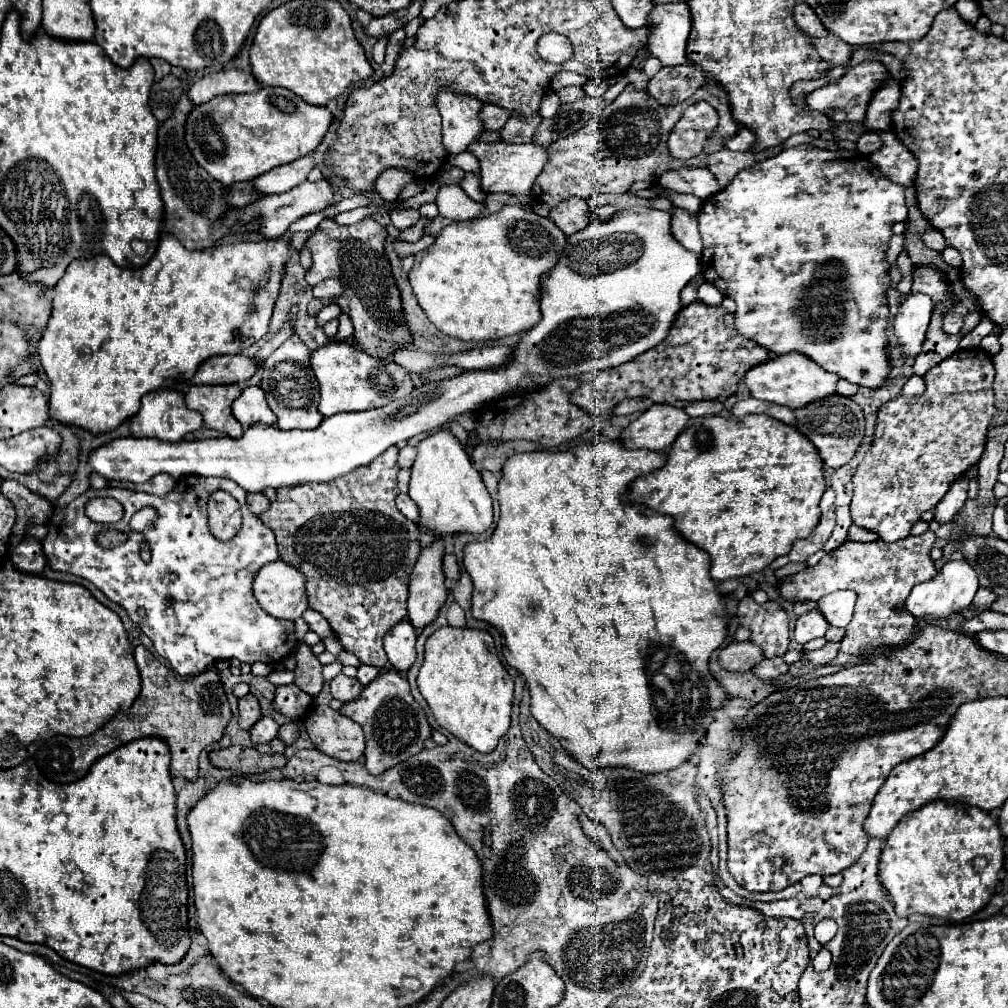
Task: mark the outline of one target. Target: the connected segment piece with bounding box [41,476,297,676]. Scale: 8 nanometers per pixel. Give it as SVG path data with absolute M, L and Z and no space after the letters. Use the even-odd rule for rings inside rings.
M183 476L183 478L179 478L177 486L163 498L155 498L151 494L131 492L131 490L123 490L123 488L103 488L103 490L89 488L85 494L75 498L67 506L67 510L55 512L51 516L51 520L47 522L49 534L47 534L45 540L41 540L41 544L43 544L45 556L47 556L53 570L71 572L75 576L87 578L109 600L121 604L127 610L129 618L149 636L149 640L153 642L157 654L161 658L165 658L179 676L199 674L207 666L211 666L219 660L231 660L231 658L237 658L239 662L247 662L247 664L253 664L253 662L275 664L281 658L289 656L297 648L297 638L295 638L291 620L279 620L279 618L269 616L267 612L261 610L261 606L257 604L257 600L253 596L251 584L253 584L253 578L255 578L257 570L261 566L269 564L269 562L279 560L279 552L277 552L277 544L275 544L275 534L267 526L263 526L263 522L259 518L251 516L245 498L247 498L247 494L235 482L223 480L223 478L203 478L203 476ZM215 490L229 492L231 496L237 498L237 502L241 506L243 532L237 534L237 540L219 542L209 532L209 526L207 526L207 498ZM97 496L119 500L125 508L123 518L115 524L97 524L91 518L87 518L85 504L89 500L97 498ZM145 506L157 508L157 514L159 514L155 526L147 528L143 532L145 538L127 538L125 544L119 544L115 548L103 548L97 542L97 536L101 534L101 530L107 530L107 528L115 528L115 530L125 532L129 536L131 516L137 510L145 508ZM145 544L151 550L149 564L145 564L141 560L141 548Z

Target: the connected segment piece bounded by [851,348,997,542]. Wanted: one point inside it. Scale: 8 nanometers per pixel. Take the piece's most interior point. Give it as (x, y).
(921, 445)

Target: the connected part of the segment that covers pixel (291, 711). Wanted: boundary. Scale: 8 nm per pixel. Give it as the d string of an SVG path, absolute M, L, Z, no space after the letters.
M285 684L285 686L277 686L273 702L275 708L283 712L287 718L299 718L313 702L313 698L303 690L299 690L295 684Z

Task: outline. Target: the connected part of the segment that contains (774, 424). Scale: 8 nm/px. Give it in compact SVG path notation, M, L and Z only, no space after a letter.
M747 414L743 418L709 416L685 428L669 448L667 464L635 478L627 498L673 516L677 532L711 556L711 578L723 582L767 568L775 558L789 554L795 540L807 538L819 522L819 500L825 490L823 460L801 432L765 414Z

